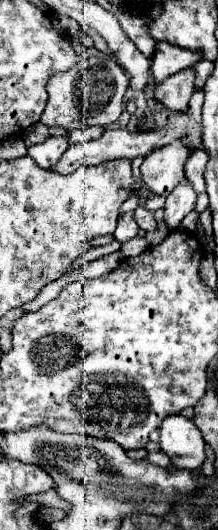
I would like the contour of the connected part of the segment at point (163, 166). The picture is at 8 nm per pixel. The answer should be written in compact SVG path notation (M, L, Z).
M173 140L165 148L153 150L141 164L145 186L159 196L169 196L173 188L185 180L183 164L187 158L189 148L181 140Z

